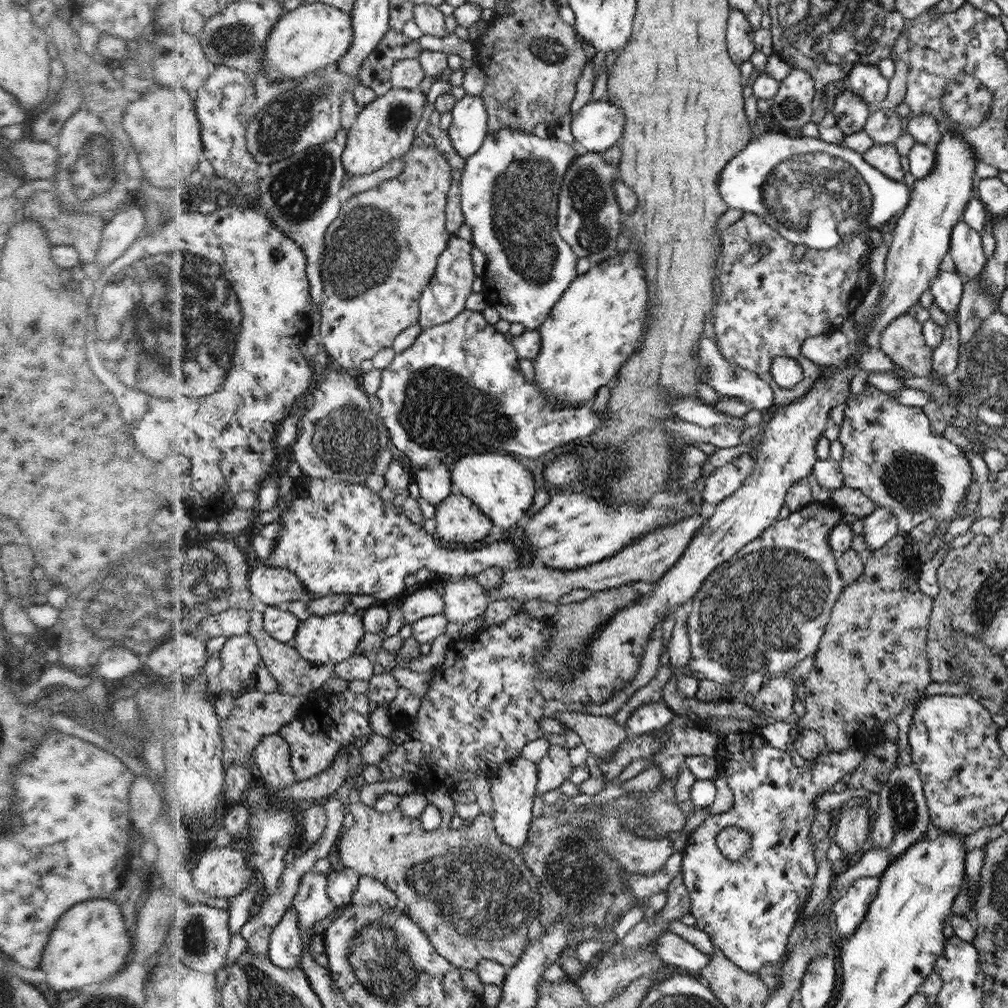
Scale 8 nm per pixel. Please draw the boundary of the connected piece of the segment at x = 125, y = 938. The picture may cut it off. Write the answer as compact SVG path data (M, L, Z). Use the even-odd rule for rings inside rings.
M89 899L64 912L42 954L40 968L46 972L48 984L56 990L74 990L116 974L132 948L122 914L121 907L107 899Z

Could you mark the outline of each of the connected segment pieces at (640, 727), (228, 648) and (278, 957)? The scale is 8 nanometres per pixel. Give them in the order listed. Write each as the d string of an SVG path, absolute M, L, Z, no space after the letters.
M663 697L658 701L651 701L631 712L626 723L628 730L636 735L650 733L653 729L668 726L676 716L665 703Z
M252 634L229 637L221 651L223 671L220 674L222 693L238 695L242 690L255 688L256 670L262 664L260 646Z
M292 908L272 935L271 959L284 969L294 969L303 962L305 949L300 915Z

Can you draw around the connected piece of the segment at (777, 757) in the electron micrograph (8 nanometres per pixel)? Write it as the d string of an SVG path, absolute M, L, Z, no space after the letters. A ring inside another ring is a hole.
M755 730L722 735L714 757L717 770L724 775L734 794L734 803L726 813L709 815L688 835L680 874L691 896L691 913L697 920L698 929L708 934L712 945L718 946L738 968L757 975L764 972L765 964L774 965L783 958L792 928L796 926L800 910L812 890L816 860L814 844L808 840L808 834L816 814L815 798L821 792L830 791L836 782L846 780L866 754L855 747L844 751L827 749L817 758L812 758L808 765L798 767L788 751L768 745ZM730 827L741 828L751 836L751 847L735 860L728 859L720 843L726 828Z

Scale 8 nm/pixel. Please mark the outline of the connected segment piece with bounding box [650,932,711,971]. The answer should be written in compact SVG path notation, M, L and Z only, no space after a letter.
M666 932L660 935L652 945L653 951L667 964L699 971L711 960L710 957L698 950L696 946L680 938L678 934Z

